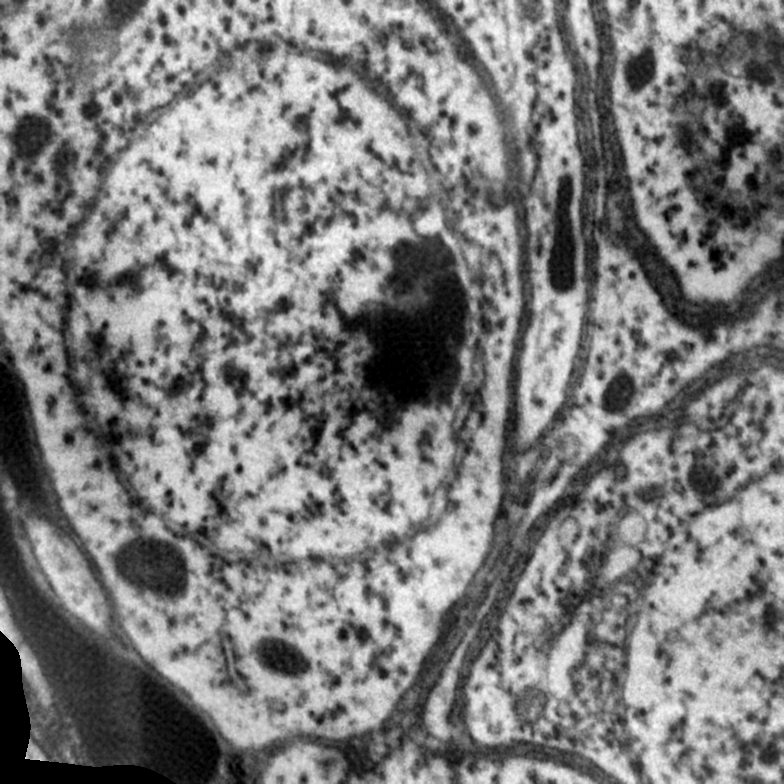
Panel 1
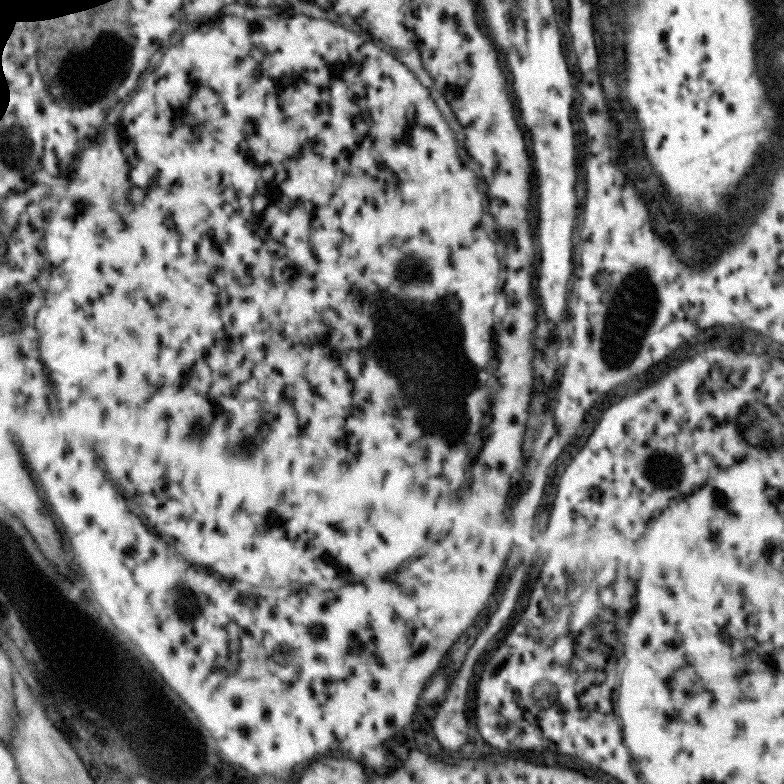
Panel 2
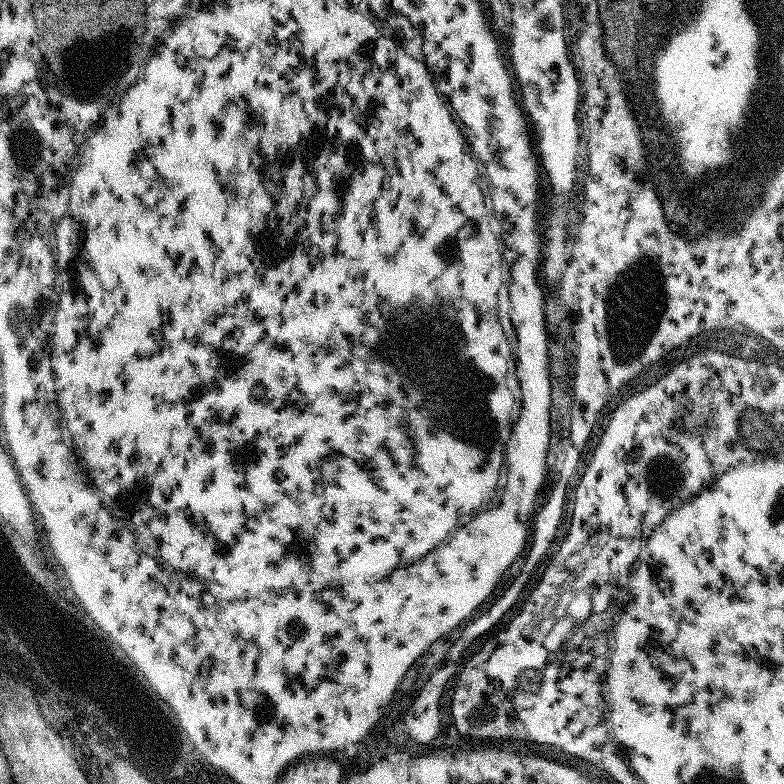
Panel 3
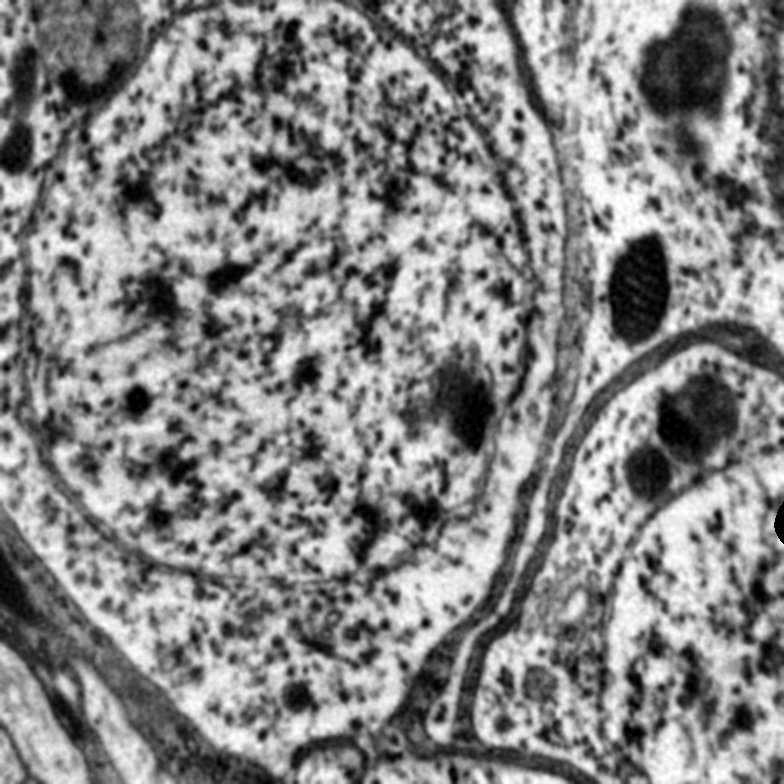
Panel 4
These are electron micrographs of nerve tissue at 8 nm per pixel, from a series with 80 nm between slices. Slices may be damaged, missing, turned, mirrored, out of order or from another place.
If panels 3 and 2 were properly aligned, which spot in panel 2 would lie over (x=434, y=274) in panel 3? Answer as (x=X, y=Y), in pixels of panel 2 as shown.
(x=435, y=276)

